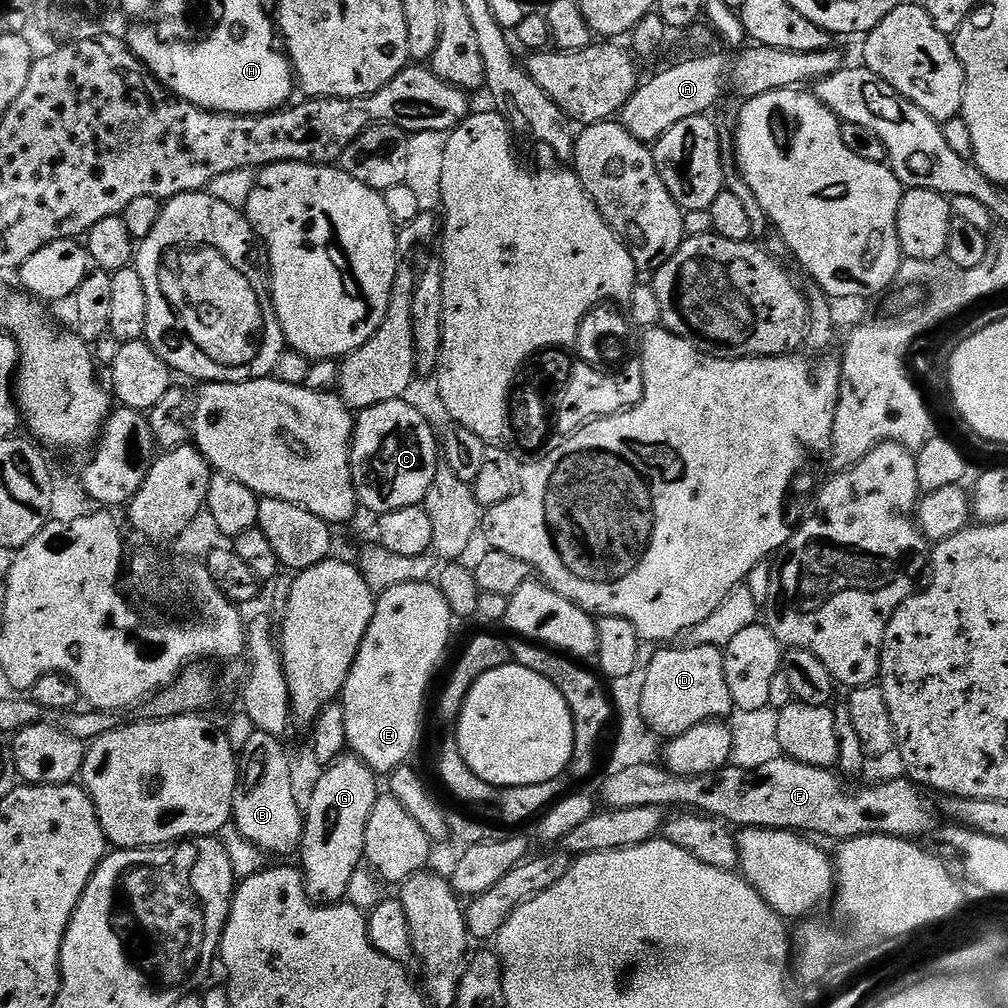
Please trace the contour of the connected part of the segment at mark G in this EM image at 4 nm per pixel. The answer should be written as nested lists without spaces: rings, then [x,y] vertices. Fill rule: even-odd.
[[[355,754],[341,756],[321,772],[324,773],[320,781],[312,788],[312,801],[306,804],[304,835],[298,847],[299,863],[309,897],[340,902],[347,897],[350,878],[354,878],[364,860],[366,826],[378,799],[378,776]]]

